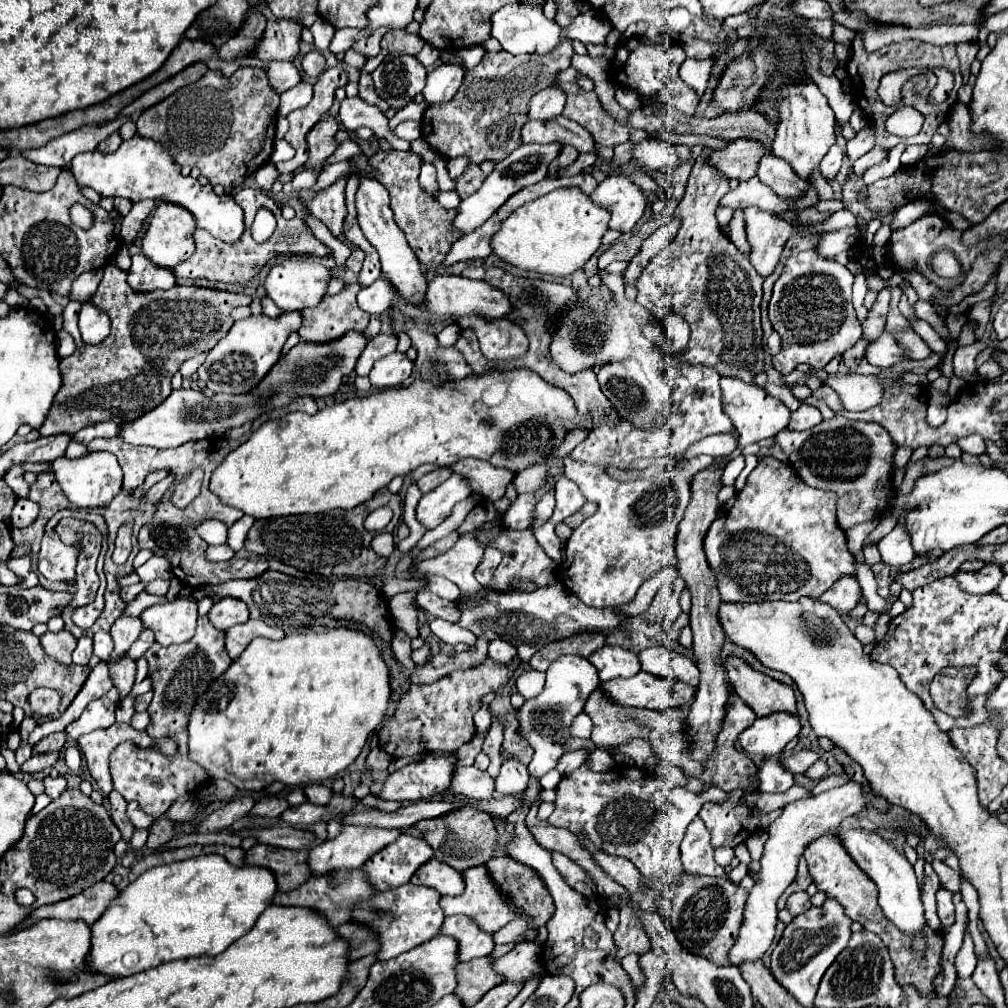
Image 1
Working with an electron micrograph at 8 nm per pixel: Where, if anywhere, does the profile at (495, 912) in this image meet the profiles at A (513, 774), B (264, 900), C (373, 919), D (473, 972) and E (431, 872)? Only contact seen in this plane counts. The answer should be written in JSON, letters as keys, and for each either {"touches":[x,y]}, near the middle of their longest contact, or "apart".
{"A":"apart","B":"apart","C":{"touches":[441,906]},"D":"apart","E":{"touches":[463,889]}}

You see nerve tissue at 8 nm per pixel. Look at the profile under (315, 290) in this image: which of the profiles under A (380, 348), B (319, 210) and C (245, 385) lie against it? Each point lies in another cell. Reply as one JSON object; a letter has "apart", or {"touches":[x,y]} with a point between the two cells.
{"A":"apart","B":"apart","C":{"touches":[292,310]}}

